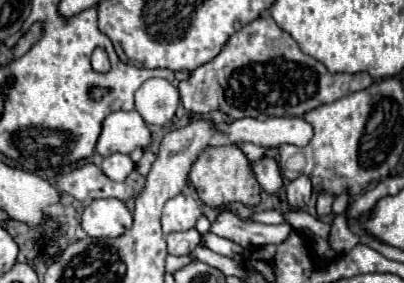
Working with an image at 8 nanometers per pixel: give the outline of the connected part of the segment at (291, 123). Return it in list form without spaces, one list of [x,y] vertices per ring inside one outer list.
[[[245,117],[215,123],[213,127],[237,145],[255,143],[263,147],[279,147],[283,143],[291,143],[297,147],[305,147],[313,137],[311,125],[305,123],[301,117],[271,117],[267,121]]]

